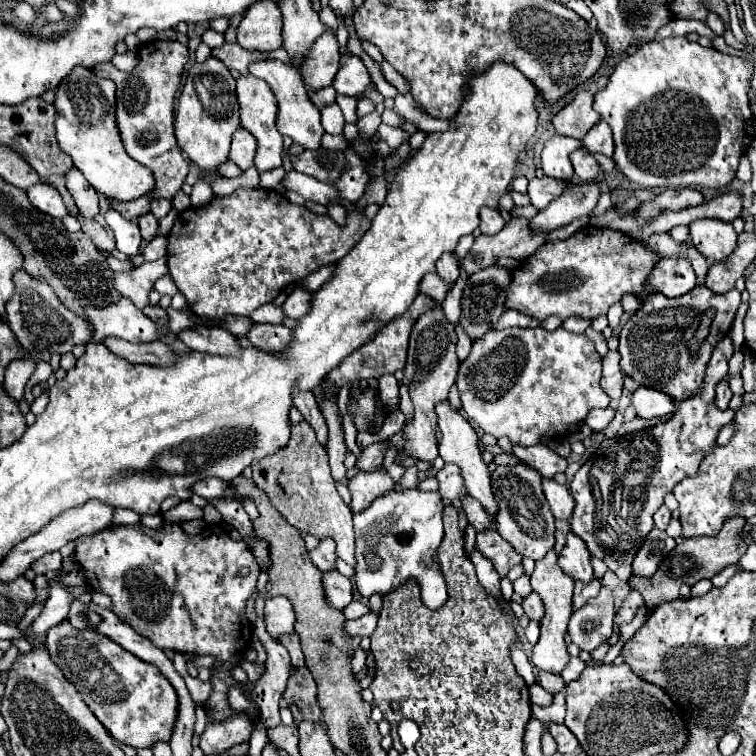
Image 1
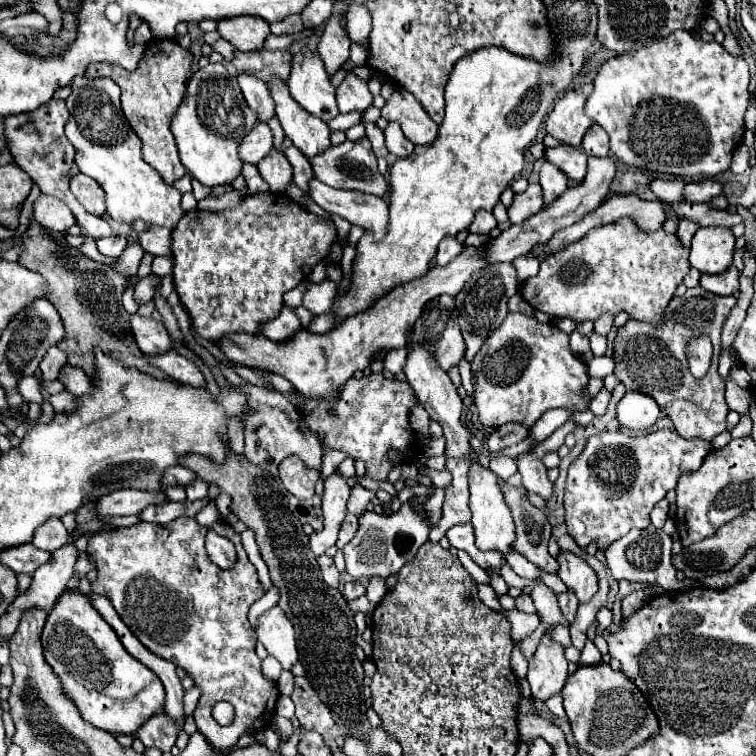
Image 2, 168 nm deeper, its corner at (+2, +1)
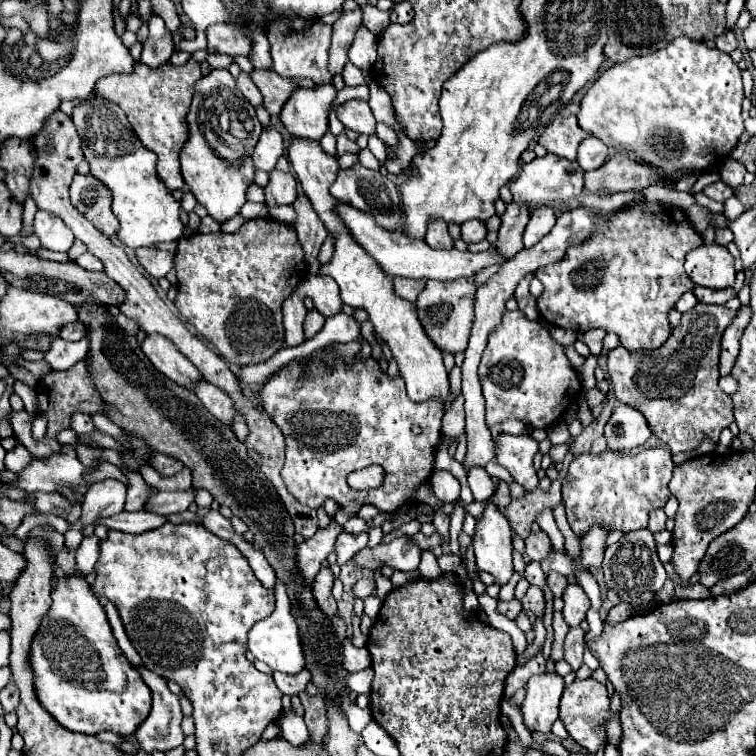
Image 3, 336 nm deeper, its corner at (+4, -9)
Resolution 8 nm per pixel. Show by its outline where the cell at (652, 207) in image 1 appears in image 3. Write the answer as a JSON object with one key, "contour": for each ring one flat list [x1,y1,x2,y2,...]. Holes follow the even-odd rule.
{"contour":[[715,182,715,184,711,184,711,186,707,186,705,190,703,190,709,198,713,198,715,202,725,202,727,198,731,198,733,194,735,194,735,190,731,188,731,186,727,186,725,182]]}

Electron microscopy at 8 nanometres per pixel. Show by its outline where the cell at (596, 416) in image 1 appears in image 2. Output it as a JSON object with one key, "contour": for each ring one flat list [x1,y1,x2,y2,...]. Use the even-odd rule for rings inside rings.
{"contour":[[605,388,591,400,591,412,595,416,603,416,607,412,607,406,609,406,609,398,611,398,611,392,607,392]]}

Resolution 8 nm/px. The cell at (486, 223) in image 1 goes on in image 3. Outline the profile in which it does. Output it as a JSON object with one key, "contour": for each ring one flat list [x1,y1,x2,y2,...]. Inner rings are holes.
{"contour":[[471,220,471,222,463,222,461,224,461,240,471,244,471,242,481,242,487,234,487,228,483,222,479,220]]}

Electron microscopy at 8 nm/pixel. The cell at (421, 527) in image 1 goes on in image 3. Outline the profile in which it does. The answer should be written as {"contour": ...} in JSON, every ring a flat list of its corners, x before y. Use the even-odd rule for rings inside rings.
{"contour":[[401,536,389,544,377,544,373,550,363,548,355,556,355,562,369,572,387,564,393,566,395,570,411,572,417,570,419,560,421,560,421,548,415,546,407,536]]}

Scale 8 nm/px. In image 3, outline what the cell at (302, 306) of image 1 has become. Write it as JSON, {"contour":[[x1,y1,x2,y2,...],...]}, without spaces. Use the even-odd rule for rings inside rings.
{"contour":[[305,276,297,288,303,288,307,292,307,296,323,316,341,312,343,302,339,298,339,286,331,276]]}

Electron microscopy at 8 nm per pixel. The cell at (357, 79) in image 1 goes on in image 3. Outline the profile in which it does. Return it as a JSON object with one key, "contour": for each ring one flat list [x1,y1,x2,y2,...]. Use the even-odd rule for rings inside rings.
{"contour":[[351,100,345,102,343,106,339,106,337,110,337,118,341,120,341,124,357,134,365,134,371,136,375,134,375,118,371,114,371,108,367,102,363,100]]}

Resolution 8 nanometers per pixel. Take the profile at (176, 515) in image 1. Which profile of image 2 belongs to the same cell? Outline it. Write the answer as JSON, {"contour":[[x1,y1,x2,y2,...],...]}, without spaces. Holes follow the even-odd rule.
{"contour":[[195,500,195,502,163,502,157,506,149,506,145,510,139,512,139,518,145,522,153,522,153,524,169,524,175,518,193,518,201,508,205,506,203,500]]}

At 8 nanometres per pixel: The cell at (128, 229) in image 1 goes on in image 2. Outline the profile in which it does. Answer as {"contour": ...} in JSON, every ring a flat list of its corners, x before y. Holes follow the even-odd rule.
{"contour":[[125,236,101,238,101,240,97,240,97,248,99,248,99,252,101,252,101,254,117,258,117,256,121,256,121,254,123,254,123,250,127,248,127,238,125,238]]}

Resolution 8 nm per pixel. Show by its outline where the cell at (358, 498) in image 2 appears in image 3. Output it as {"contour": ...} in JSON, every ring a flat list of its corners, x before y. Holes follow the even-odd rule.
{"contour":[[351,516,349,520,347,520,347,524,343,526,343,530,347,532,347,534,361,534,361,532,365,532,369,526,359,518,359,516]]}

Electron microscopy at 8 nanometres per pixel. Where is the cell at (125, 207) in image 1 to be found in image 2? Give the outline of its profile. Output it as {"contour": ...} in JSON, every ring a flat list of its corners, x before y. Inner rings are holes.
{"contour":[[153,40,147,44,143,58,139,60,137,68,133,72,125,70,123,66,109,64,109,62,99,62,99,64,89,64,85,76,89,78,111,78,119,84,121,88,121,108,131,124,133,132,141,138,141,152,143,160,151,164,161,178,167,184,173,184,175,180,185,176,185,166,179,160,177,146,173,140,173,134,169,130,171,118,177,112,183,94,185,94,185,82,189,76,193,54,177,44,177,40]]}

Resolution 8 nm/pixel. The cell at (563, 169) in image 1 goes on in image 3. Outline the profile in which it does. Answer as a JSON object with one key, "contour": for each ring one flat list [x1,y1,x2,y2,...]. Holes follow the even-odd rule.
{"contour":[[539,206,531,212,531,220,523,232,523,246,531,248,555,226,555,212,551,206]]}

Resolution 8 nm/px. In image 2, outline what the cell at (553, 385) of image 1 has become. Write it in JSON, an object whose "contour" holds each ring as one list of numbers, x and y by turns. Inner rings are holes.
{"contour":[[509,312,505,322,489,334,481,350,475,354,471,362,471,372,475,390,473,404,477,408,477,420,483,428,499,428,509,422,517,422,525,428,531,428,537,418,551,408,567,408,569,412,589,410,591,398,585,396,585,388,589,384,587,364,571,352,569,336,565,332,561,332,555,324,541,324,533,316]]}

